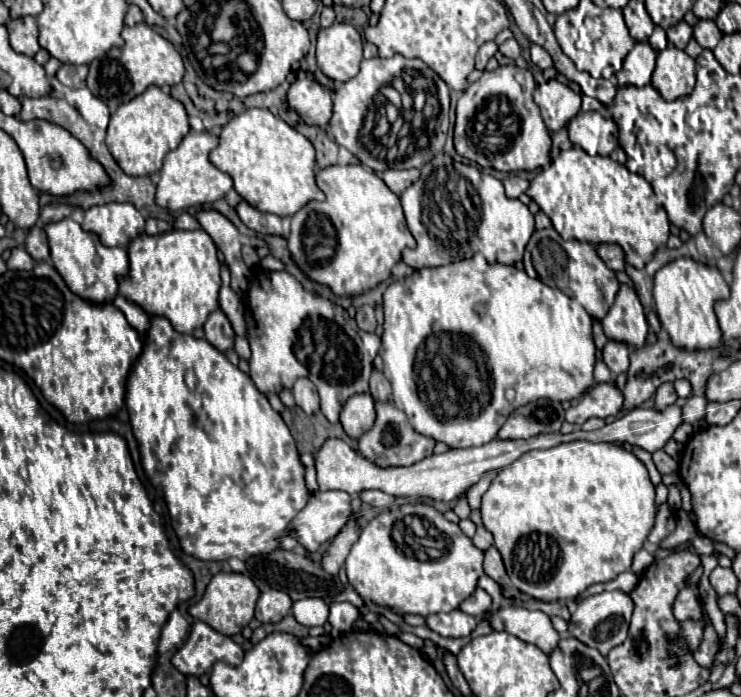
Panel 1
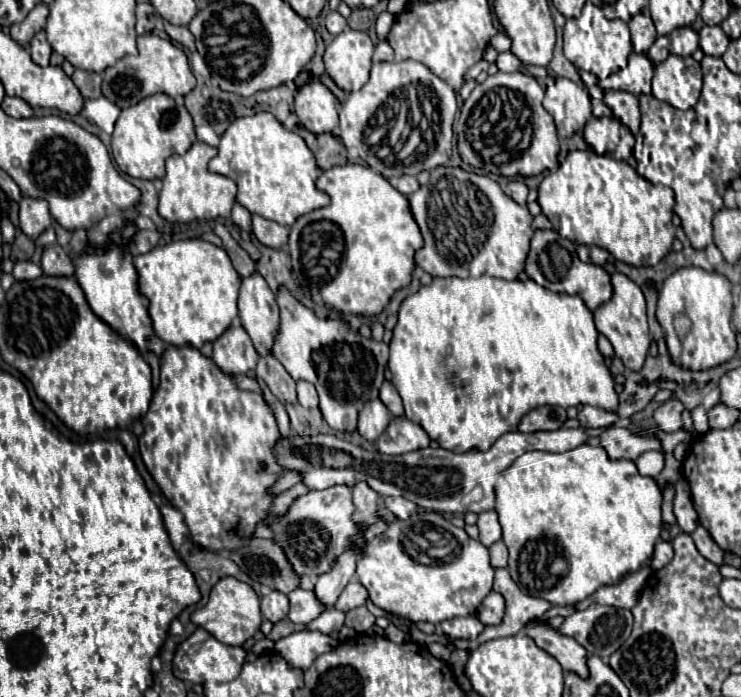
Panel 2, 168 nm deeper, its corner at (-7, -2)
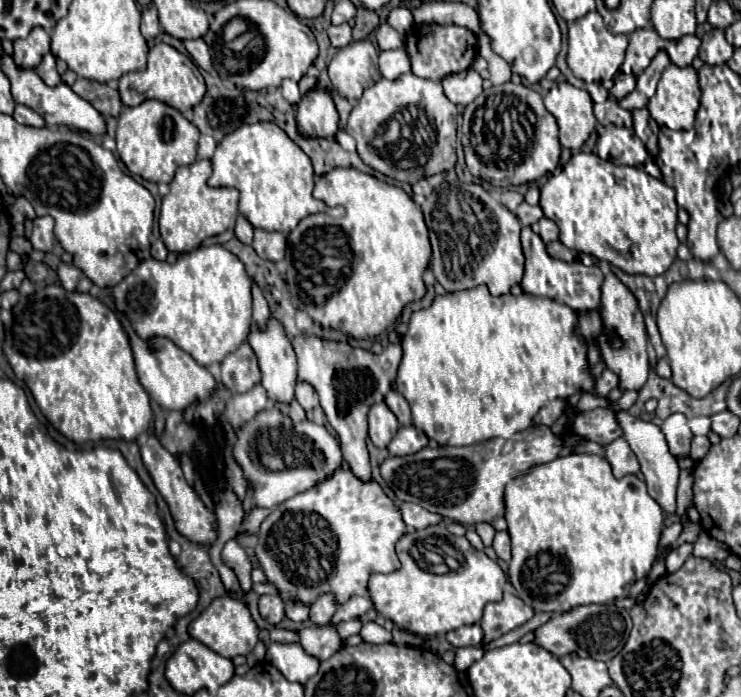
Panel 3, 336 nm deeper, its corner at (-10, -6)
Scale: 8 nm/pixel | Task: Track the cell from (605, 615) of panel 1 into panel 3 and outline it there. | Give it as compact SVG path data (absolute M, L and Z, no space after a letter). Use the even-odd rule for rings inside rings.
M612 603L578 605L566 613L554 613L544 625L534 629L534 643L550 651L556 659L576 653L578 657L590 657L608 663L612 657L616 657L622 651L630 629L632 629L632 621L628 609L618 609Z

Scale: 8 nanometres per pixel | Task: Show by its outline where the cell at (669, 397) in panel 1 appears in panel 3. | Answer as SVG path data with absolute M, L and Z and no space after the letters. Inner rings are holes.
M672 413L668 419L662 423L662 433L666 435L670 453L674 457L688 457L690 455L690 441L692 441L692 431L688 427L688 419L680 413Z

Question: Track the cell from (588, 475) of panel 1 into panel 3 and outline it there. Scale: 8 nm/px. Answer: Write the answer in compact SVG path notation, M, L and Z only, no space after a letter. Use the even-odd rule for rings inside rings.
M568 455L536 465L528 475L506 487L506 521L512 537L512 561L508 579L516 595L534 611L568 611L576 605L610 603L624 597L634 579L648 575L664 525L660 505L648 495L636 475L614 479L610 463L598 455Z

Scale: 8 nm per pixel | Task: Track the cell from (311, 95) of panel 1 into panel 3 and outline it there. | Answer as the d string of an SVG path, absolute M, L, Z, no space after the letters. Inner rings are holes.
M308 91L296 109L299 132L307 137L334 137L338 131L338 111L328 93Z

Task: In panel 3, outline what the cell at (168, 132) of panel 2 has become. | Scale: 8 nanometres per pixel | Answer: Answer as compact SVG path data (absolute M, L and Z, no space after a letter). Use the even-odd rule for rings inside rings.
M148 99L136 107L126 107L116 125L118 155L126 163L128 171L154 183L170 183L180 165L196 161L198 135L196 127L186 121L180 111L154 99Z

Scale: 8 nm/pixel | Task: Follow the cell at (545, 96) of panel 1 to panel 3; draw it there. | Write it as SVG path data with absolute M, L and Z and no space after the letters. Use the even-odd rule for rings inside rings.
M560 81L556 83L544 97L544 105L546 109L554 115L558 129L560 129L560 143L562 147L574 151L573 155L582 152L580 149L584 145L584 141L590 137L590 133L596 127L596 117L593 112L593 100L590 99L588 92L584 89L576 89L574 85L570 85L568 81Z

